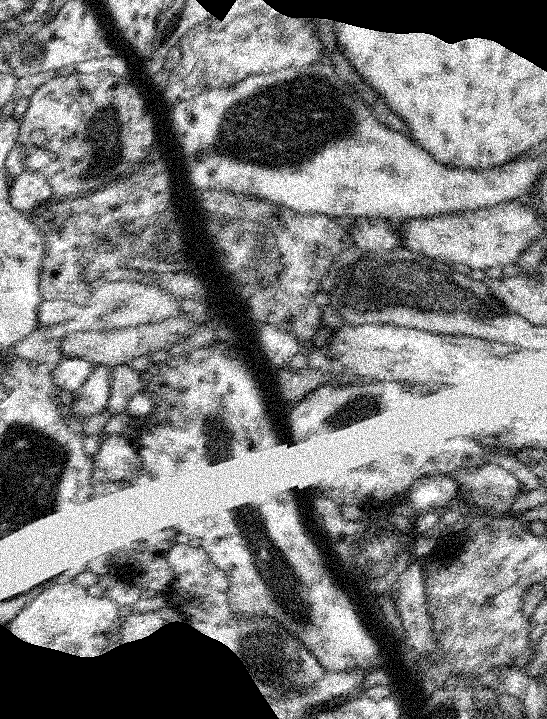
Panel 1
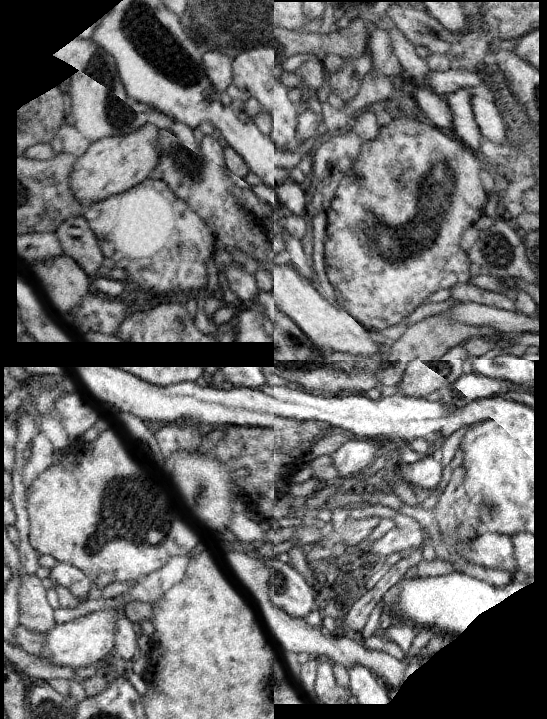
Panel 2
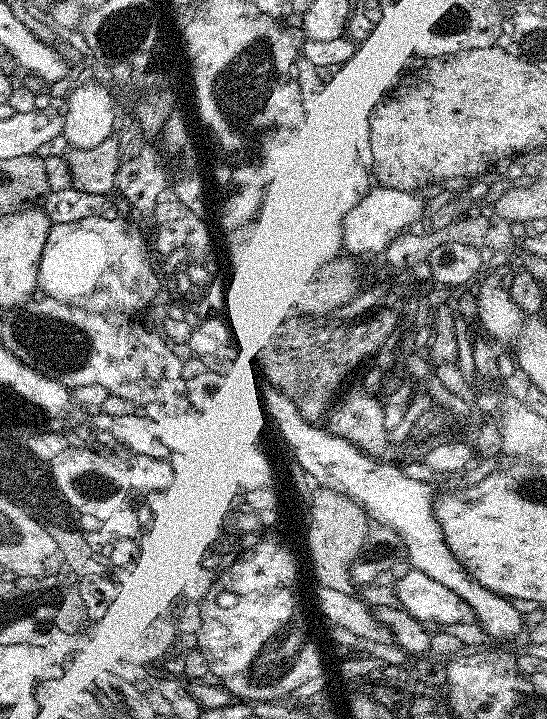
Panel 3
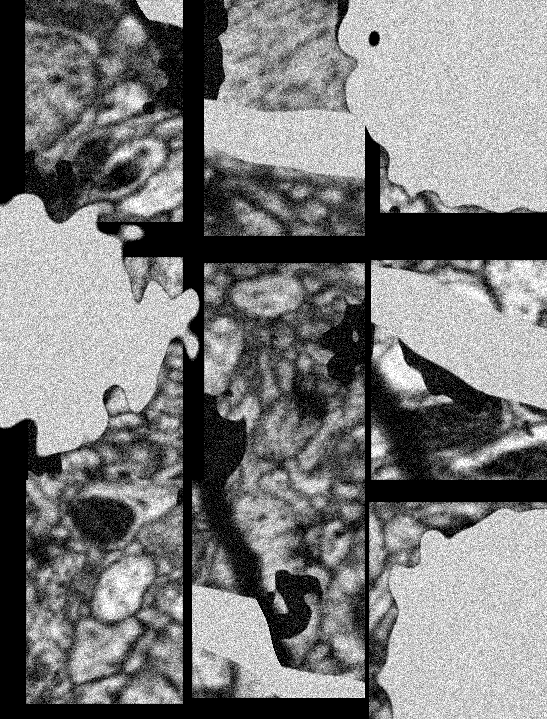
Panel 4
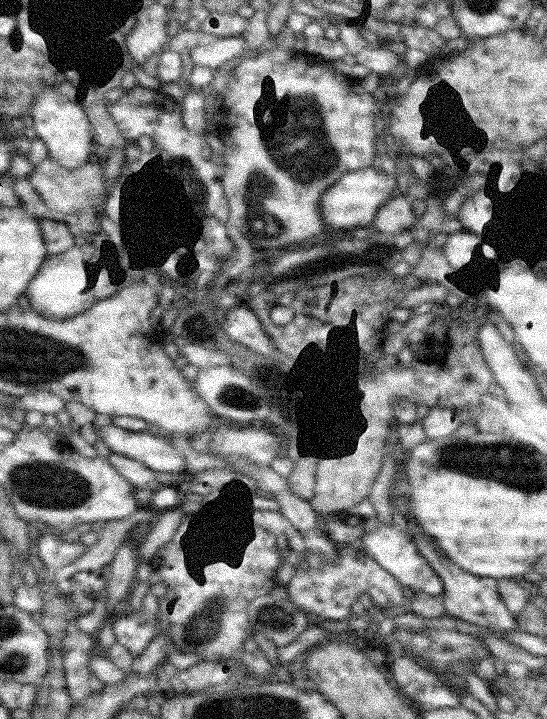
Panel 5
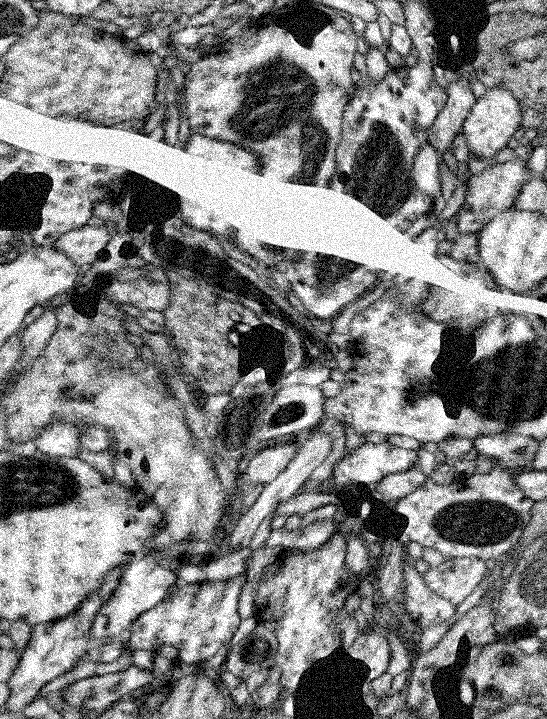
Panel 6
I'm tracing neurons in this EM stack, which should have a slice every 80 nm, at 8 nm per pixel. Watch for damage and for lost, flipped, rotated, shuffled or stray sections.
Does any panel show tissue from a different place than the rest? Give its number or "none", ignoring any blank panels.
1

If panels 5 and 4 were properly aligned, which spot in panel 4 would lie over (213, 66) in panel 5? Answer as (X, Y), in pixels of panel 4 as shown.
(307, 496)

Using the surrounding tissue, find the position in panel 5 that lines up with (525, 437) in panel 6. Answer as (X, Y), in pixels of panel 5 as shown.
(4, 395)

